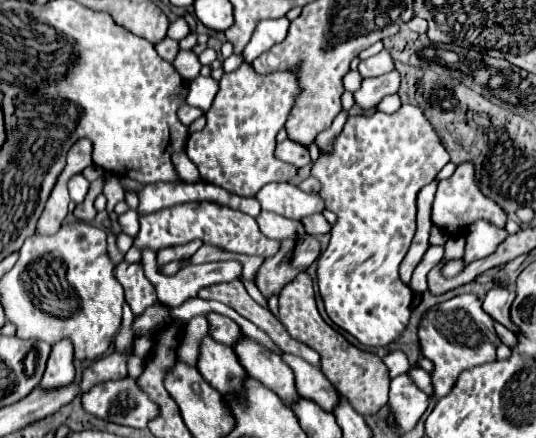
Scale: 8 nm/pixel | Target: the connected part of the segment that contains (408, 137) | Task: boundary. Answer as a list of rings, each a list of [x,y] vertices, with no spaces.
[[[402,104],[400,110],[396,110],[394,114],[386,114],[386,112],[380,112],[376,110],[372,116],[366,116],[366,114],[358,114],[358,116],[348,116],[342,132],[332,140],[332,150],[330,152],[322,152],[318,154],[318,158],[314,160],[312,164],[312,176],[322,184],[320,188],[320,196],[326,204],[328,210],[332,210],[336,216],[338,216],[338,222],[332,226],[330,230],[330,246],[326,252],[322,252],[320,260],[318,260],[318,286],[320,286],[320,294],[322,294],[322,300],[324,300],[324,306],[326,306],[326,314],[330,316],[330,320],[340,326],[342,330],[346,330],[348,334],[352,334],[358,342],[366,344],[366,346],[388,346],[390,342],[394,342],[402,330],[406,328],[408,324],[408,318],[410,318],[410,304],[412,304],[412,298],[414,298],[414,292],[408,290],[408,286],[400,280],[398,276],[398,266],[400,262],[404,260],[410,244],[412,244],[412,238],[414,238],[414,232],[416,232],[416,196],[420,192],[422,186],[426,186],[428,182],[432,182],[436,178],[436,174],[444,168],[444,164],[450,160],[446,148],[442,146],[440,142],[440,136],[438,132],[434,130],[434,126],[424,118],[424,112],[418,108],[418,106],[412,106],[412,104]]]

